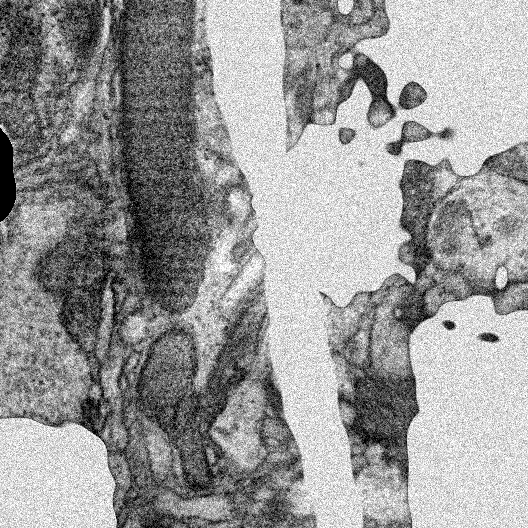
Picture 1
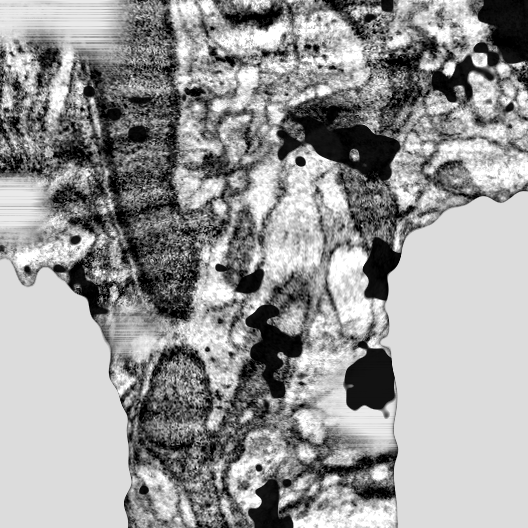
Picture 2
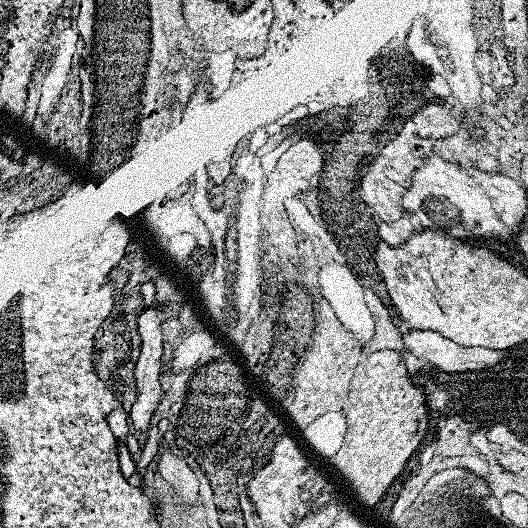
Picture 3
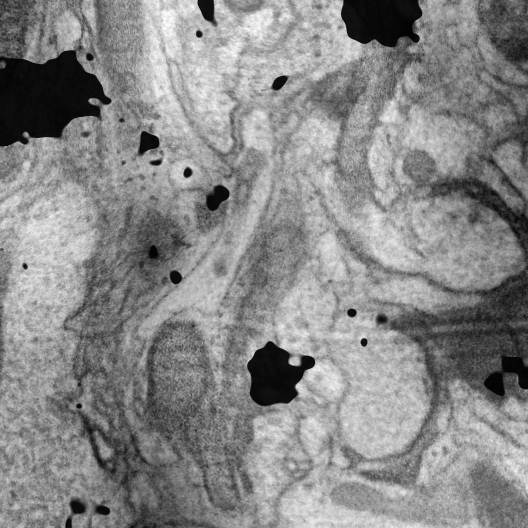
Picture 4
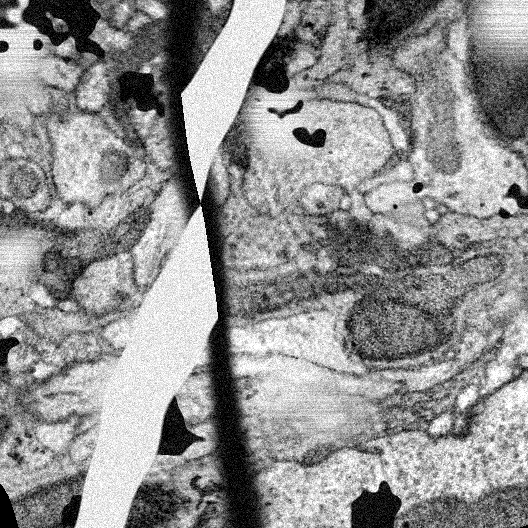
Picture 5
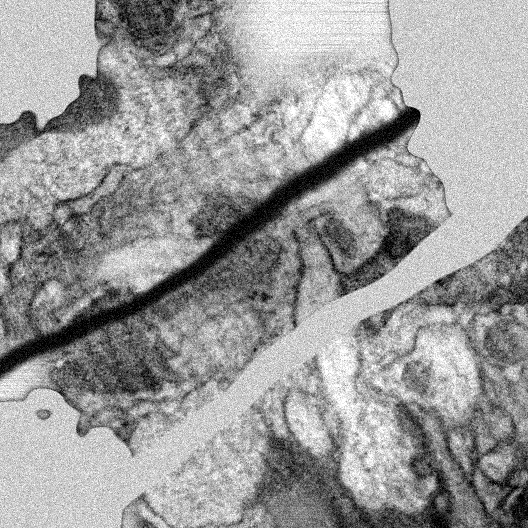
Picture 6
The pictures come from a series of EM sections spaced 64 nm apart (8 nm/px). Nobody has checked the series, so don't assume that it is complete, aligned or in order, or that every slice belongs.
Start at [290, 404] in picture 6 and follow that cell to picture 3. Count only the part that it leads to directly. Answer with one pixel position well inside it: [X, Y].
[453, 359]

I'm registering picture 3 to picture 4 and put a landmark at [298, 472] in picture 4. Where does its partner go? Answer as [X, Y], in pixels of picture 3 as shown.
[309, 500]

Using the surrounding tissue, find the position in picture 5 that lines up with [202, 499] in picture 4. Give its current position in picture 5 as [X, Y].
[510, 276]

